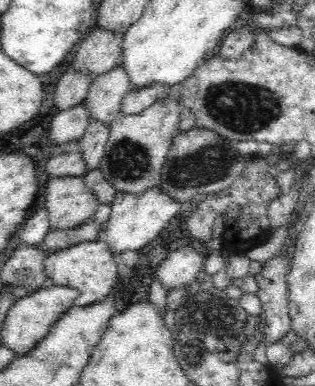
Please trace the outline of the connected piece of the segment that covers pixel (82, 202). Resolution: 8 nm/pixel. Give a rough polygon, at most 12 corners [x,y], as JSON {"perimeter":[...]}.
{"perimeter":[[52,176],[52,231],[78,227],[101,202],[81,176]]}

